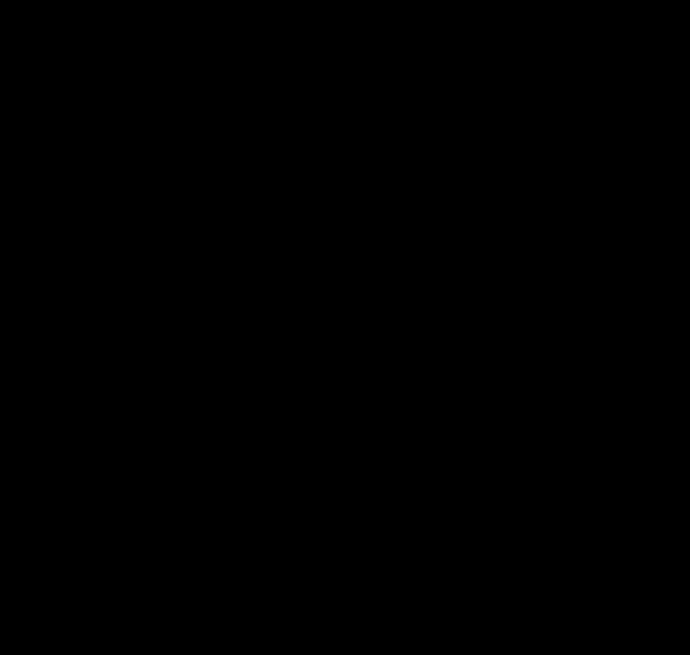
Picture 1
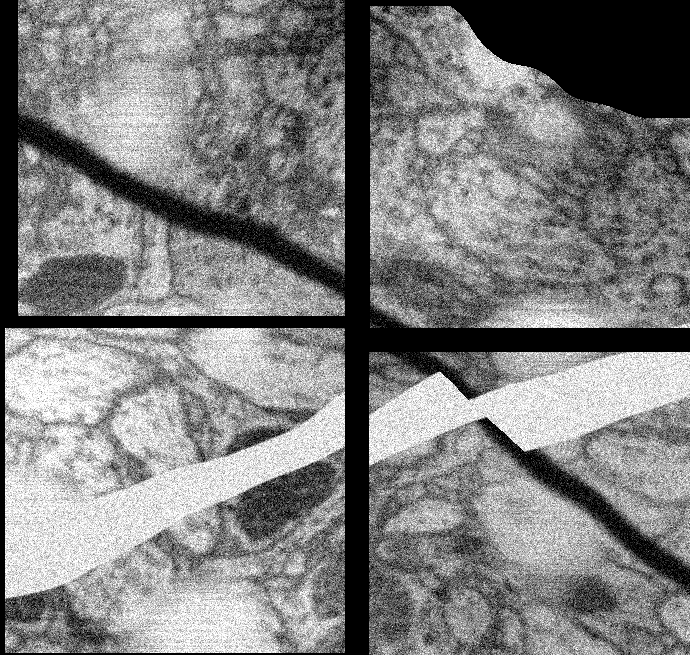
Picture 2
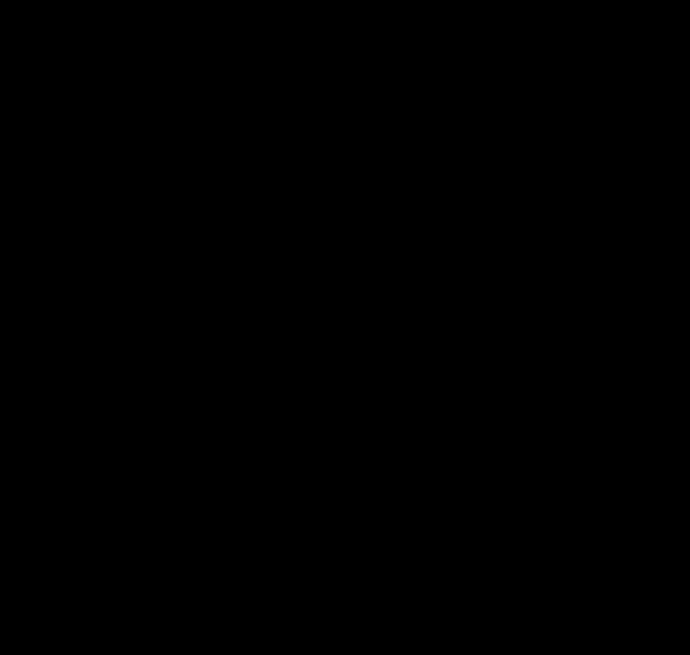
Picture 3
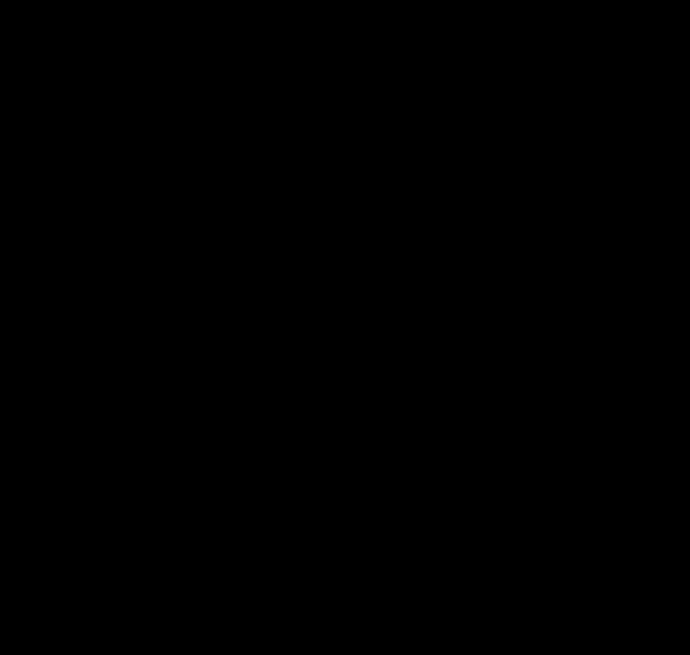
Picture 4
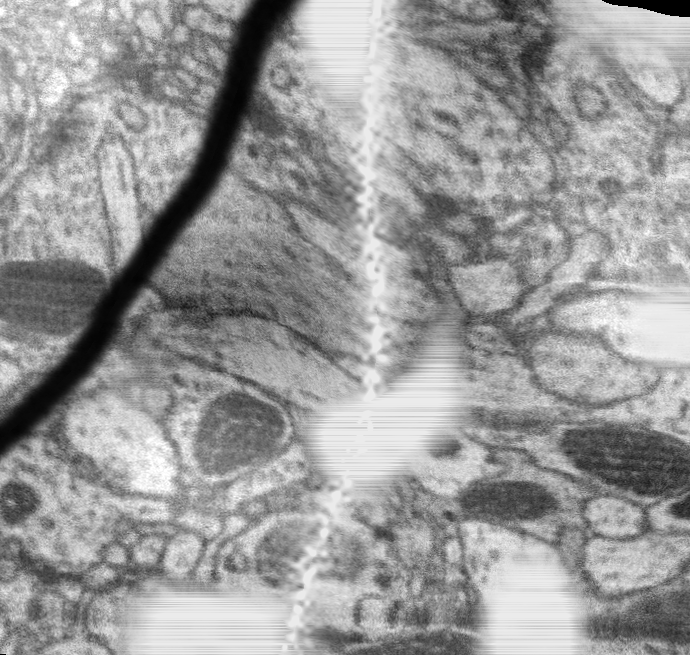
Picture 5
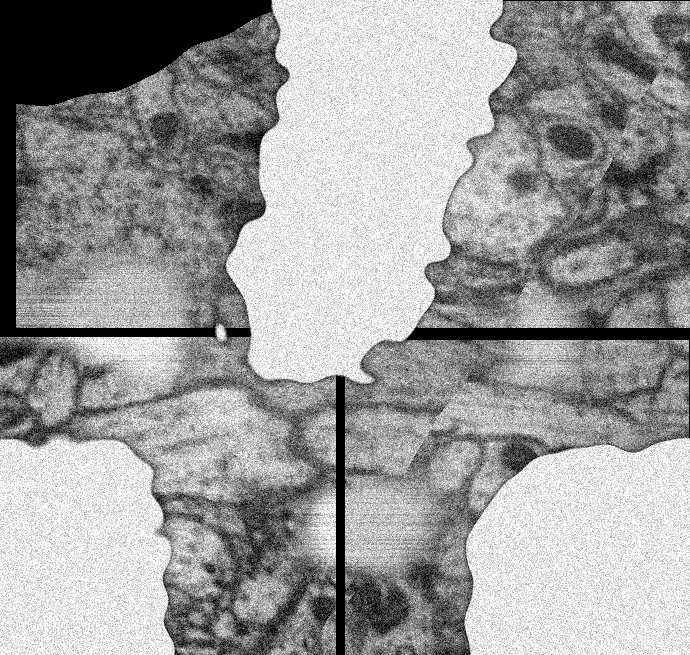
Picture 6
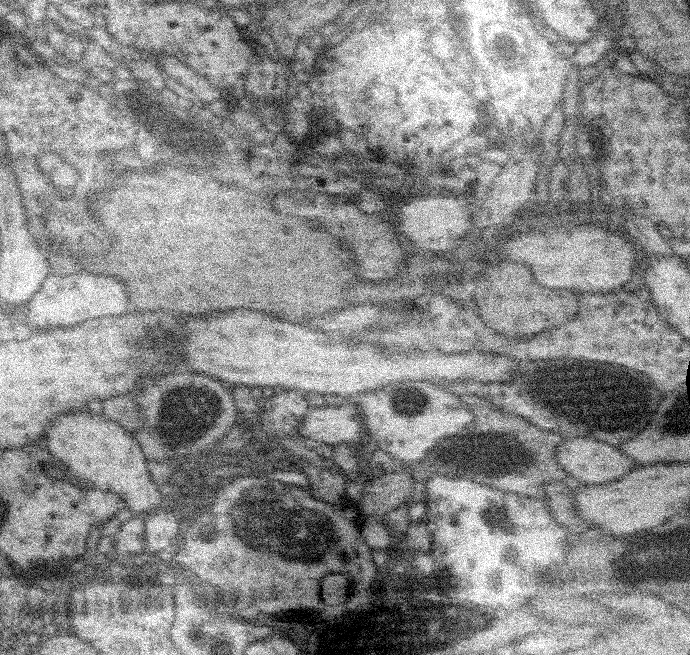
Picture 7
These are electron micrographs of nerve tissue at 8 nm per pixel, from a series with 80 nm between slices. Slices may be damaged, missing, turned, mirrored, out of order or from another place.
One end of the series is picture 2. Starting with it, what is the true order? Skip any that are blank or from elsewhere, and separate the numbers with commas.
2, 5, 7, 6

